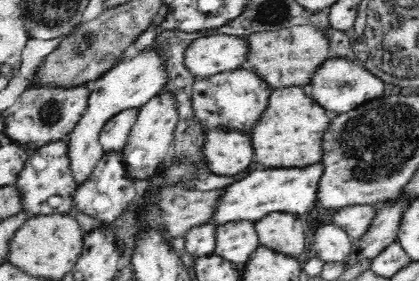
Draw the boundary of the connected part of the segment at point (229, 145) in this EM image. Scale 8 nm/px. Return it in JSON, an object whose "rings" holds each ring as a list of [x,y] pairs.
{"rings":[[[215,128],[205,135],[202,153],[207,171],[217,175],[237,175],[253,163],[251,135],[243,130]]]}

